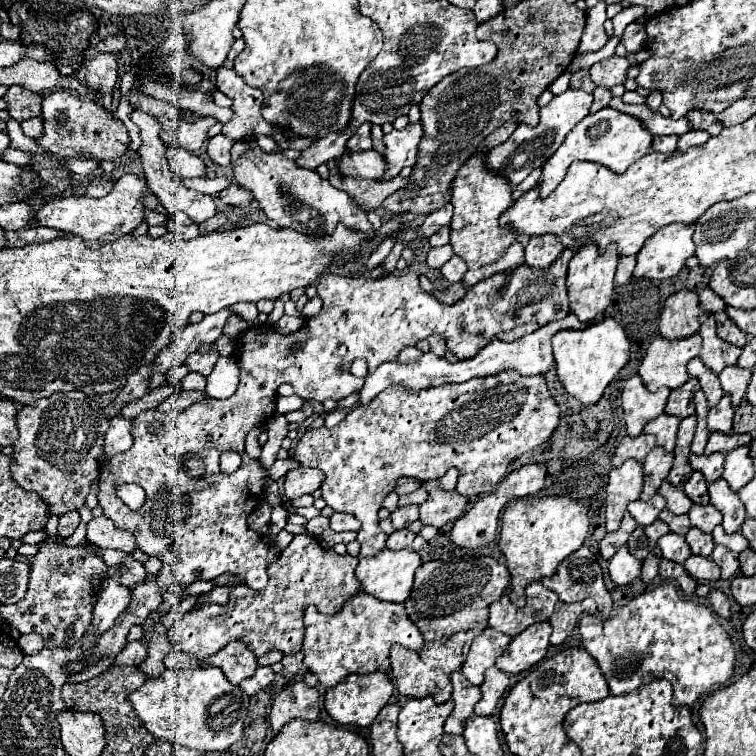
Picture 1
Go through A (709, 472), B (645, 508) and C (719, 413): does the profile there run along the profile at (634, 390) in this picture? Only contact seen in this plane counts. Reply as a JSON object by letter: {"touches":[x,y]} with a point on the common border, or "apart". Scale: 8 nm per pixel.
{"A":"apart","B":"apart","C":"apart"}

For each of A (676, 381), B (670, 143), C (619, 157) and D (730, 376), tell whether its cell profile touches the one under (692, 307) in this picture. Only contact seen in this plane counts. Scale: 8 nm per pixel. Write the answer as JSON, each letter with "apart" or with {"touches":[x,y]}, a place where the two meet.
{"A":{"touches":[676,339]},"B":"apart","C":"apart","D":"apart"}

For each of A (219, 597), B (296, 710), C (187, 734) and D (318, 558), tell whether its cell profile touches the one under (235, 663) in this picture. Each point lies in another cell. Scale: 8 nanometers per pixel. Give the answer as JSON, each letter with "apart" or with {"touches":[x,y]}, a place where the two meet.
{"A":"apart","B":"apart","C":{"touches":[222,673]},"D":{"touches":[228,643]}}

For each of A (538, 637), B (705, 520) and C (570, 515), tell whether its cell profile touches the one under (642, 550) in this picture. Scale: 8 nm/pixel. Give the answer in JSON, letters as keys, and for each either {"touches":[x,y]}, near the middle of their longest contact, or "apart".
{"A":"apart","B":"apart","C":"apart"}

